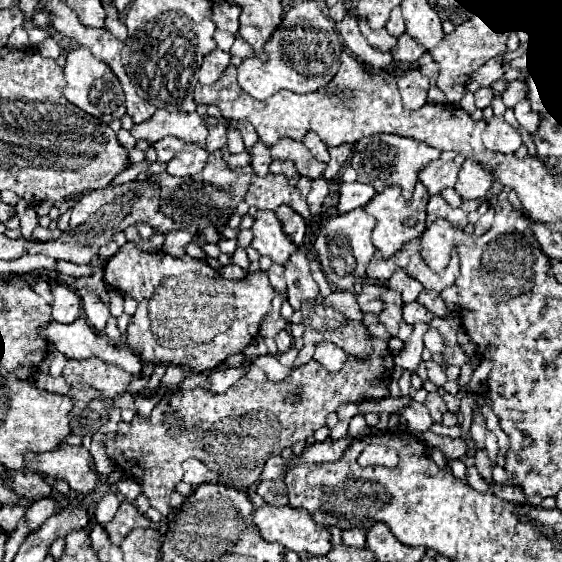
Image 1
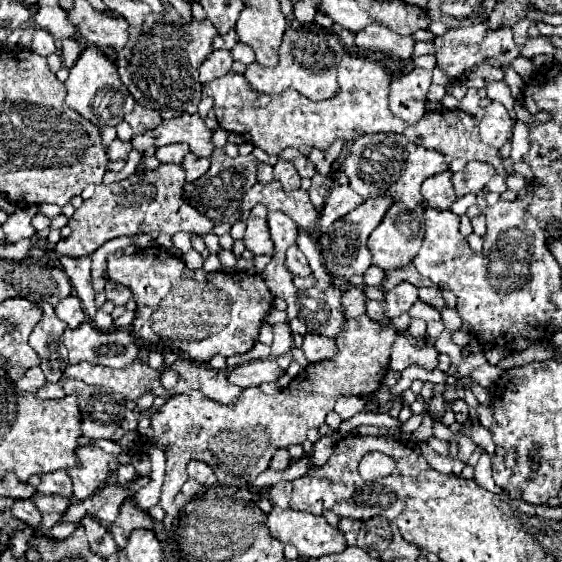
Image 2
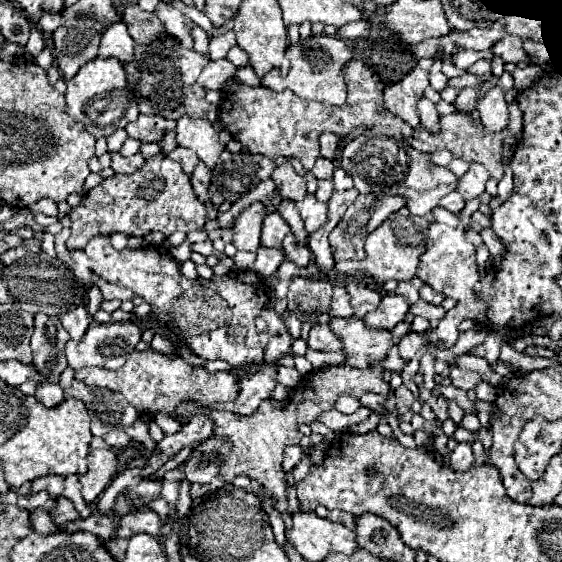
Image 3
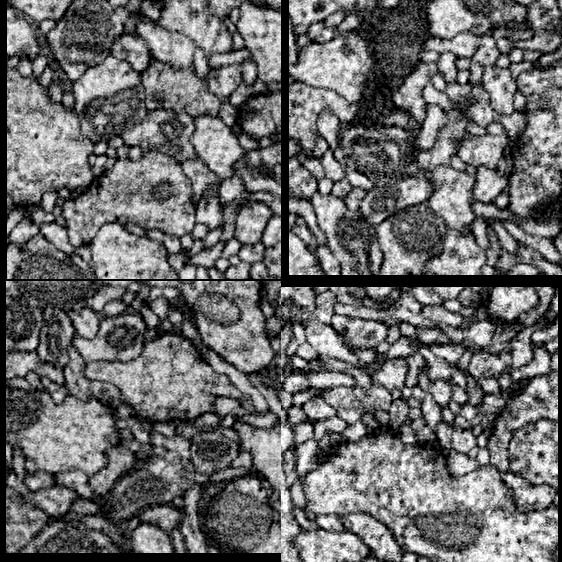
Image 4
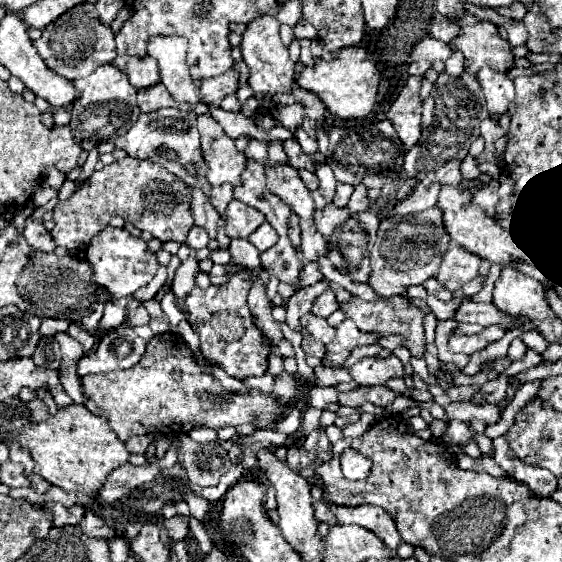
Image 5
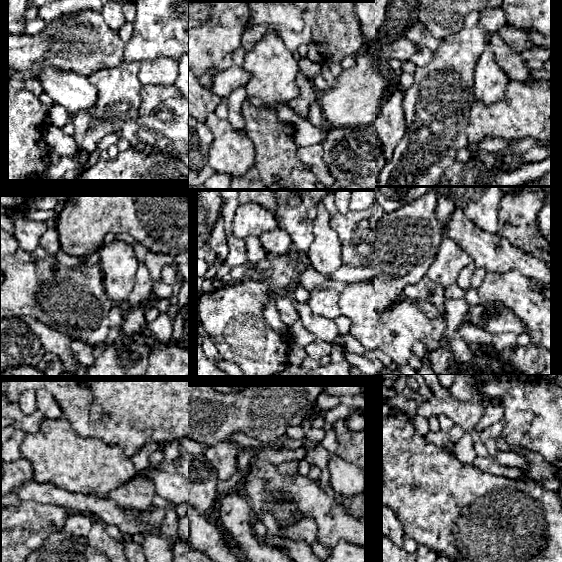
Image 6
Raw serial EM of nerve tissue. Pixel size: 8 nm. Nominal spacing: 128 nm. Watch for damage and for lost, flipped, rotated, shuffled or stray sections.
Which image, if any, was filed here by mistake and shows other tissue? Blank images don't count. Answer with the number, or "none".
none

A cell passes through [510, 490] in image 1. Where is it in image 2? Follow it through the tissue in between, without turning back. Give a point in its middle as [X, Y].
[483, 472]

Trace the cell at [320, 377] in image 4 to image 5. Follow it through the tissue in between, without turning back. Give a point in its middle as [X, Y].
[367, 372]

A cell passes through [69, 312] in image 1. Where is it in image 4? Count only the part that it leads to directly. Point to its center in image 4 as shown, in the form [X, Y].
[86, 322]

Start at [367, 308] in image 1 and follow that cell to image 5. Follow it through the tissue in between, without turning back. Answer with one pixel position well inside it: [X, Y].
[326, 305]

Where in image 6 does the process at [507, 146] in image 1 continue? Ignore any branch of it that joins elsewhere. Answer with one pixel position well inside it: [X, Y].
[491, 84]

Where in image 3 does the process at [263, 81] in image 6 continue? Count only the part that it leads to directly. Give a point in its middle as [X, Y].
[260, 30]

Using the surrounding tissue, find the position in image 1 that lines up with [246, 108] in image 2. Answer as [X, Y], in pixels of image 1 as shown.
[246, 108]

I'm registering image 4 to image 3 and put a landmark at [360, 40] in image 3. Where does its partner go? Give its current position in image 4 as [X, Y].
[368, 33]

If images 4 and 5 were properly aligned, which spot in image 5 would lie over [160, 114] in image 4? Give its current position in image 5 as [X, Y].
[153, 116]

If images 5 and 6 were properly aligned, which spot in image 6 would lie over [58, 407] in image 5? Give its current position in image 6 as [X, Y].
[60, 414]

